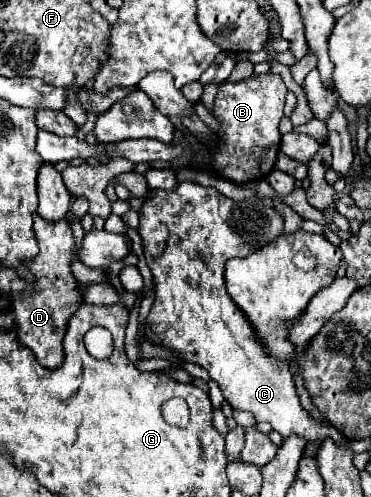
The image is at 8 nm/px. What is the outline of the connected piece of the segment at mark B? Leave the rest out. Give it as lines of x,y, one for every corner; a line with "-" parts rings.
278,74
250,76
240,82
224,82
218,86
218,94
214,100
214,116
222,126
220,142
210,152
210,168
214,174
232,180
236,184
262,180
274,168
280,132
278,122
284,116
284,100
288,88
284,86

